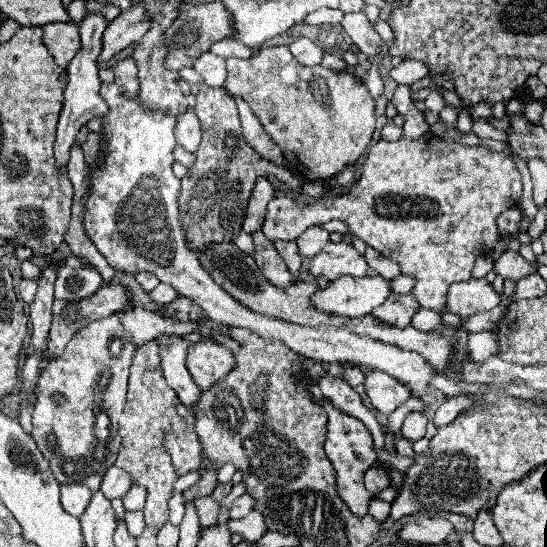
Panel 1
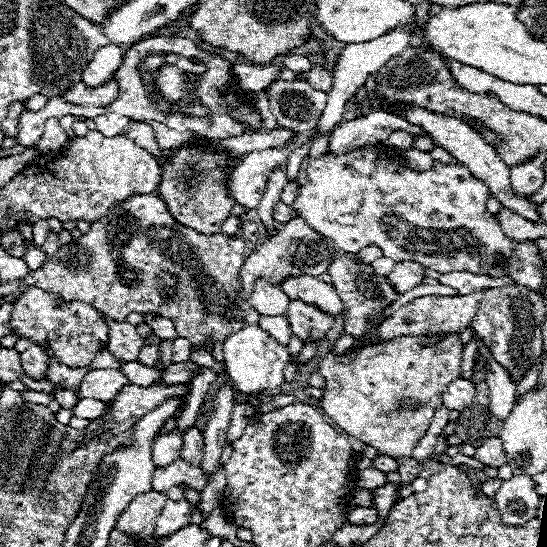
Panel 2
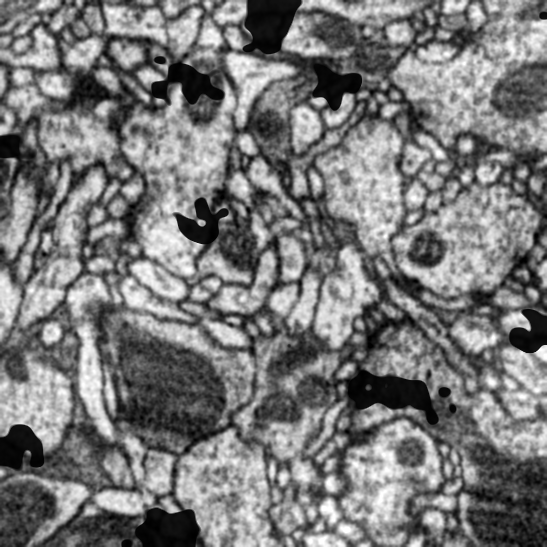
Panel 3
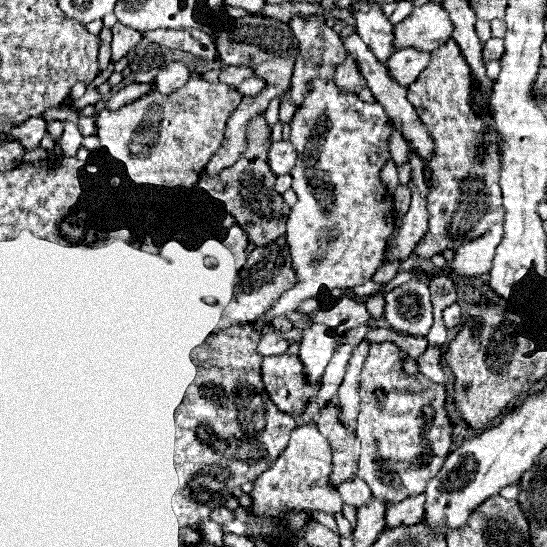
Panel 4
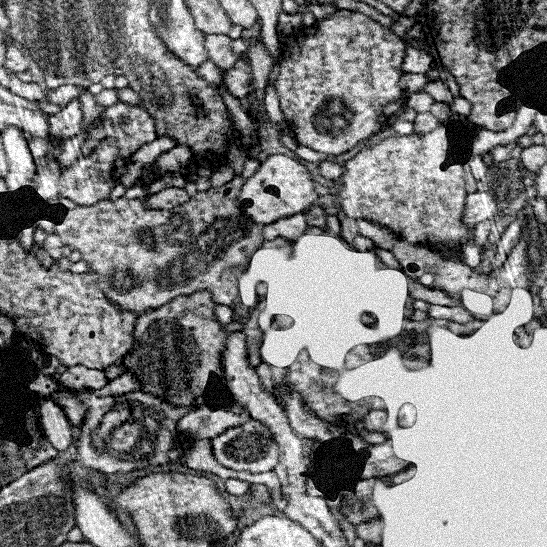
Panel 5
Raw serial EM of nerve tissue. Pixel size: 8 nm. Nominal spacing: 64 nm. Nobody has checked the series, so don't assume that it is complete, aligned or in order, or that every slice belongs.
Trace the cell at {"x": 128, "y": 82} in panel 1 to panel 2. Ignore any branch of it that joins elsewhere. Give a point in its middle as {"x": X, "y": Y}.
{"x": 515, "y": 226}

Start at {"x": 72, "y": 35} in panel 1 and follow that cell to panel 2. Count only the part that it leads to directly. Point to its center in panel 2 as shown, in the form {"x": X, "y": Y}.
{"x": 527, "y": 177}

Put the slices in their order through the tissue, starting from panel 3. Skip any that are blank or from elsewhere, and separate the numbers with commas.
3, 5, 2, 4, 1

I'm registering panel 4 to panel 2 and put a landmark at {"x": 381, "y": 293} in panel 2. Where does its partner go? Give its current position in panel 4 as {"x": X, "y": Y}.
{"x": 253, "y": 182}

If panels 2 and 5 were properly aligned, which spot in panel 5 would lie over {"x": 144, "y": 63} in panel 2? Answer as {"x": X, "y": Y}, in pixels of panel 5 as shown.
{"x": 95, "y": 444}

